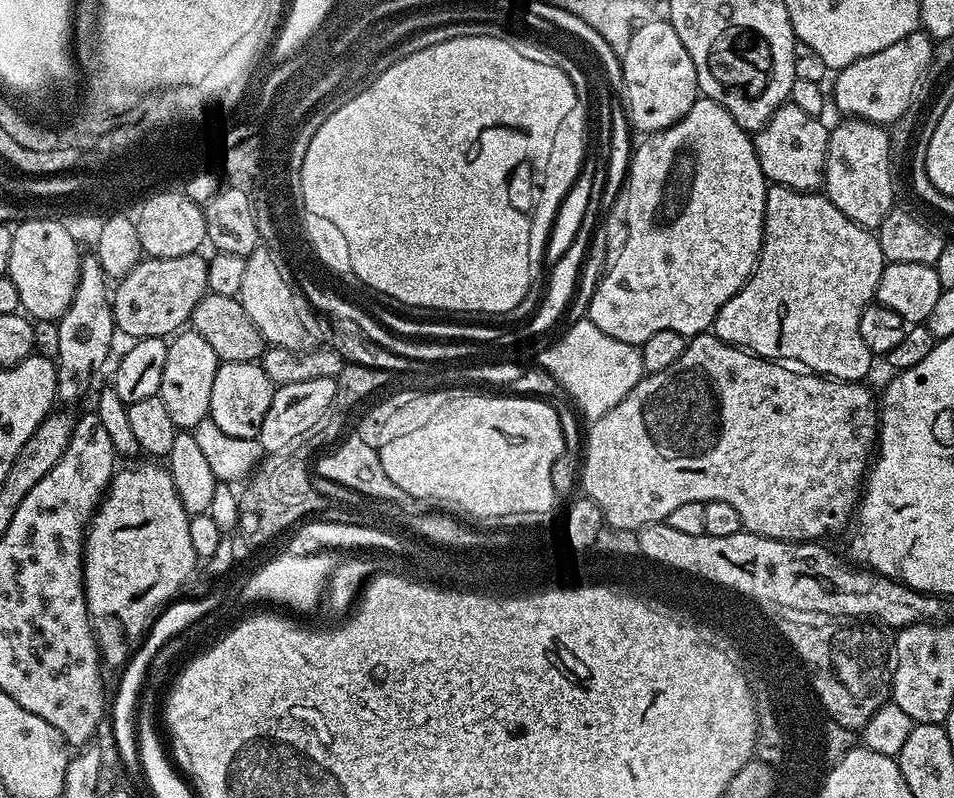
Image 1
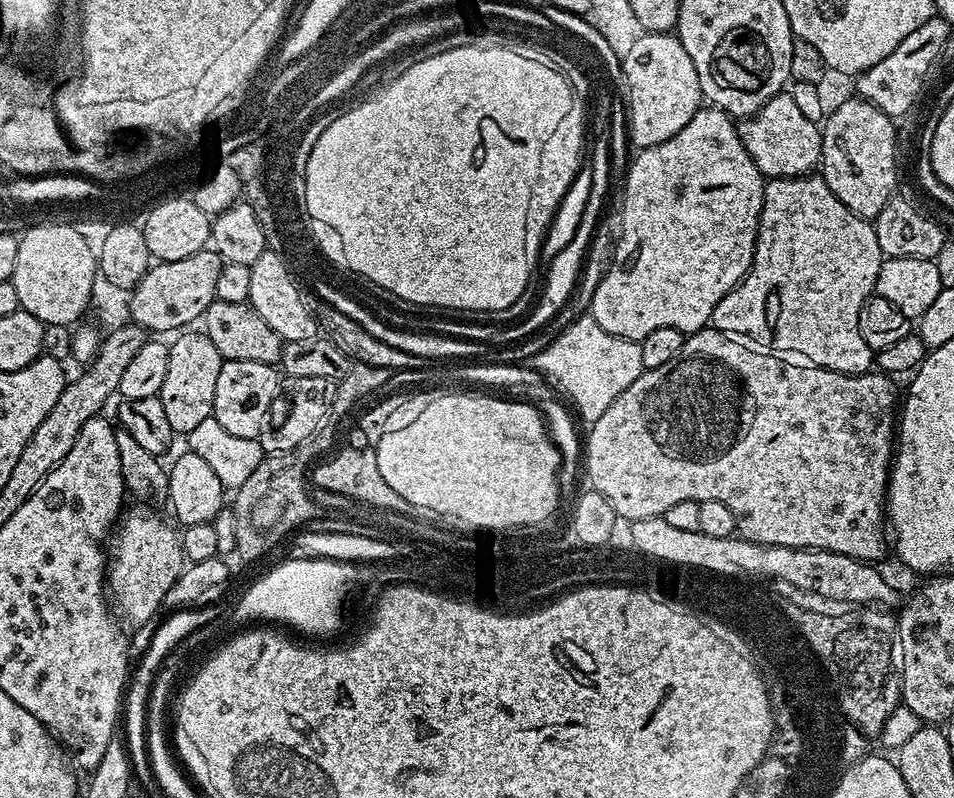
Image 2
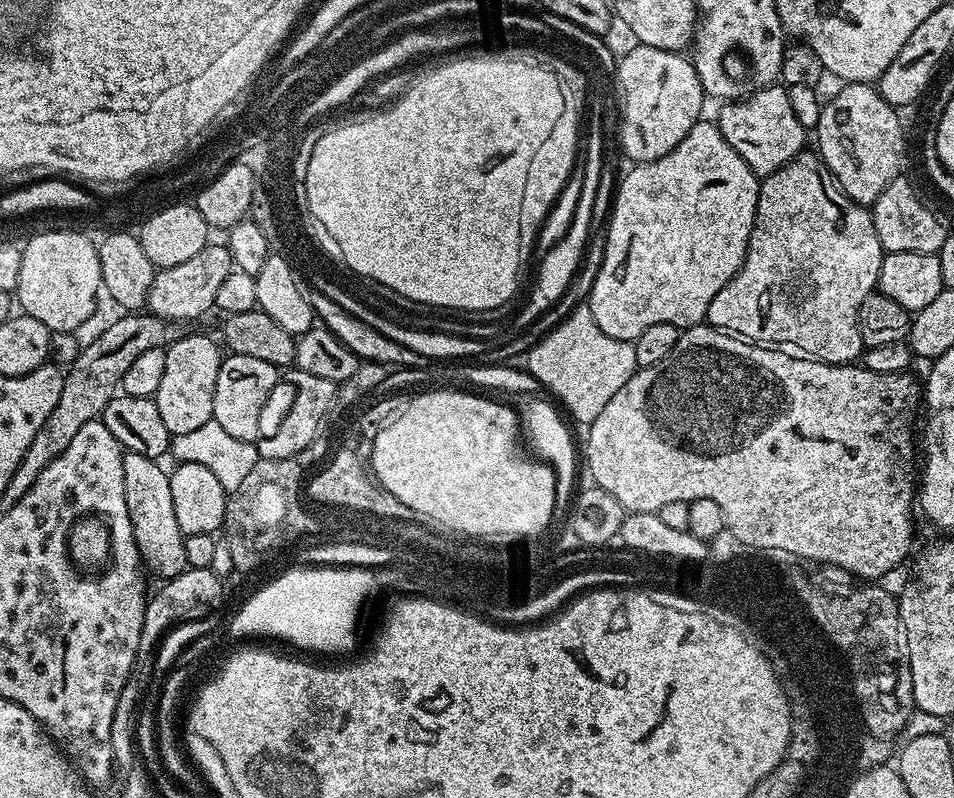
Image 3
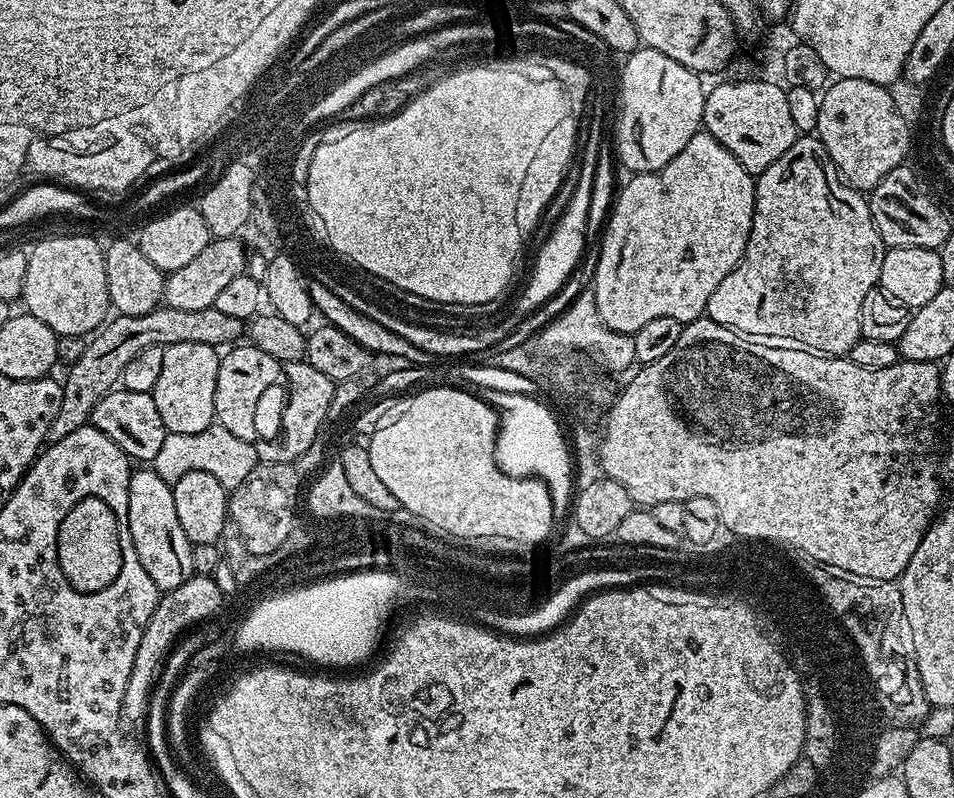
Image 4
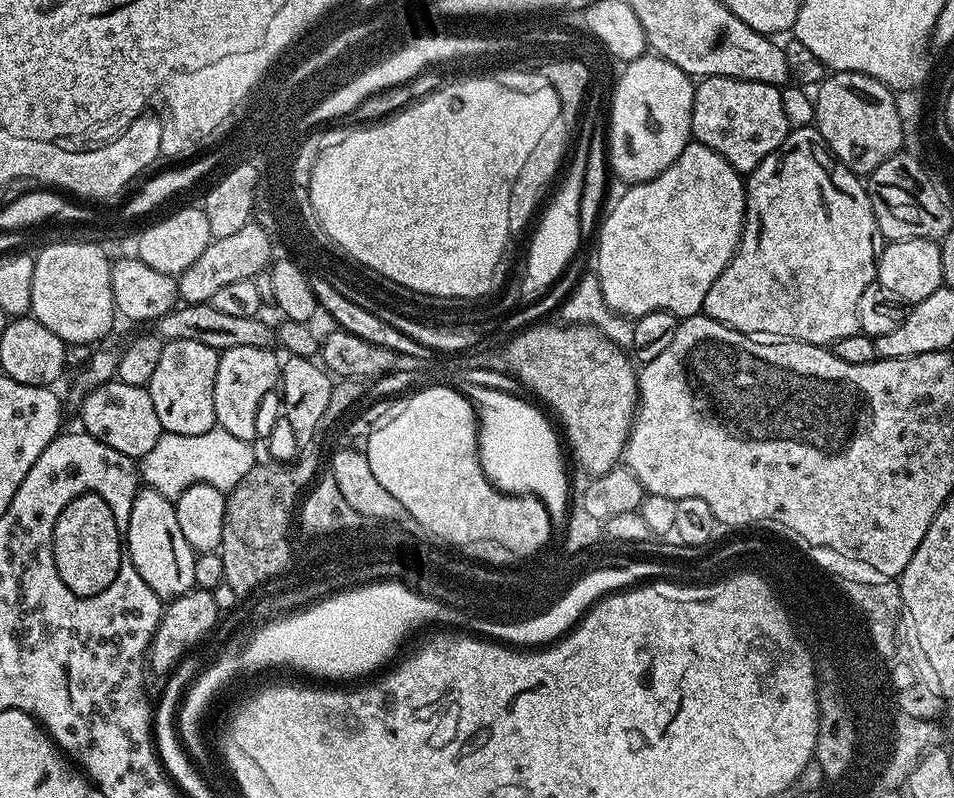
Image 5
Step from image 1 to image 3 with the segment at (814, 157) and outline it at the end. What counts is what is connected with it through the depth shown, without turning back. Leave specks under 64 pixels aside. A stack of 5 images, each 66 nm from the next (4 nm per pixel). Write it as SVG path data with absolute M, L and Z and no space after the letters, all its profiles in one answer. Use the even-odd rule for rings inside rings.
M769 86L743 100L721 103L719 107L720 113L714 116L716 127L722 138L738 150L738 158L742 158L757 177L769 176L774 170L786 166L786 162L793 160L799 152L805 151L806 130L790 107L787 87Z

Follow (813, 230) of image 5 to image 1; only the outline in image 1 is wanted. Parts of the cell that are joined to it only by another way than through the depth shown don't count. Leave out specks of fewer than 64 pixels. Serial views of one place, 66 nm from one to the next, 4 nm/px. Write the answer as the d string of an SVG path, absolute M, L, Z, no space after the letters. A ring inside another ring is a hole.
M772 184L766 194L764 241L760 247L760 261L756 264L756 270L752 273L752 277L742 286L742 290L738 290L738 294L734 294L734 298L730 298L730 302L726 302L722 306L722 310L716 315L716 320L712 323L711 331L719 340L725 340L728 344L736 345L737 348L743 348L755 355L763 356L766 360L795 362L813 373L833 380L863 381L865 379L864 375L872 368L874 353L868 349L866 342L862 342L860 323L862 322L862 314L869 304L873 303L876 287L882 278L885 263L879 239L869 229L862 227L860 224L855 224L850 218L846 218L846 214L842 214L842 210L838 210L838 206L834 206L834 202L830 202L827 195L816 190L799 192L781 184Z

